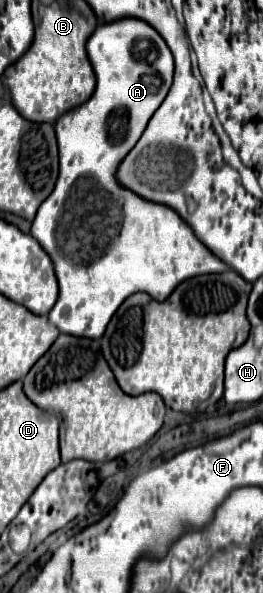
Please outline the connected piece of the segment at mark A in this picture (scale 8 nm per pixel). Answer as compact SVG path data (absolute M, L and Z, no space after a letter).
M126 17L98 25L86 43L86 53L96 73L96 91L84 105L66 111L54 121L60 149L60 175L52 195L40 205L30 235L50 255L60 287L58 301L48 313L50 323L66 335L100 339L126 297L144 291L152 295L152 299L164 301L184 279L224 271L228 267L196 239L176 211L138 199L132 191L120 187L114 177L120 161L136 145L172 85L174 59L166 41L148 23Z

